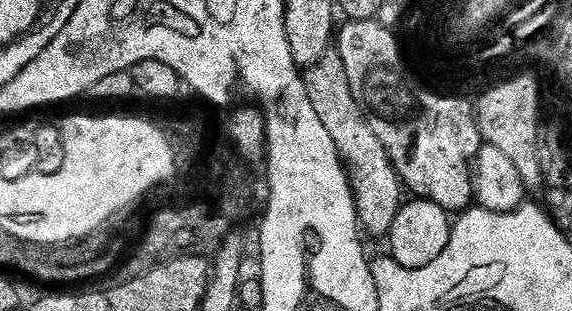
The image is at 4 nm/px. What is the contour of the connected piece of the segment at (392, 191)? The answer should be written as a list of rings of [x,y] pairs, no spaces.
[[[327,54],[317,66],[305,73],[304,79],[312,110],[316,110],[316,118],[320,118],[324,130],[328,130],[332,142],[338,147],[339,157],[348,165],[361,231],[367,237],[385,237],[392,222],[396,222],[396,214],[402,209],[404,185],[398,179],[398,171],[390,163],[390,155],[366,123],[358,103],[352,98],[342,59],[336,54]]]

